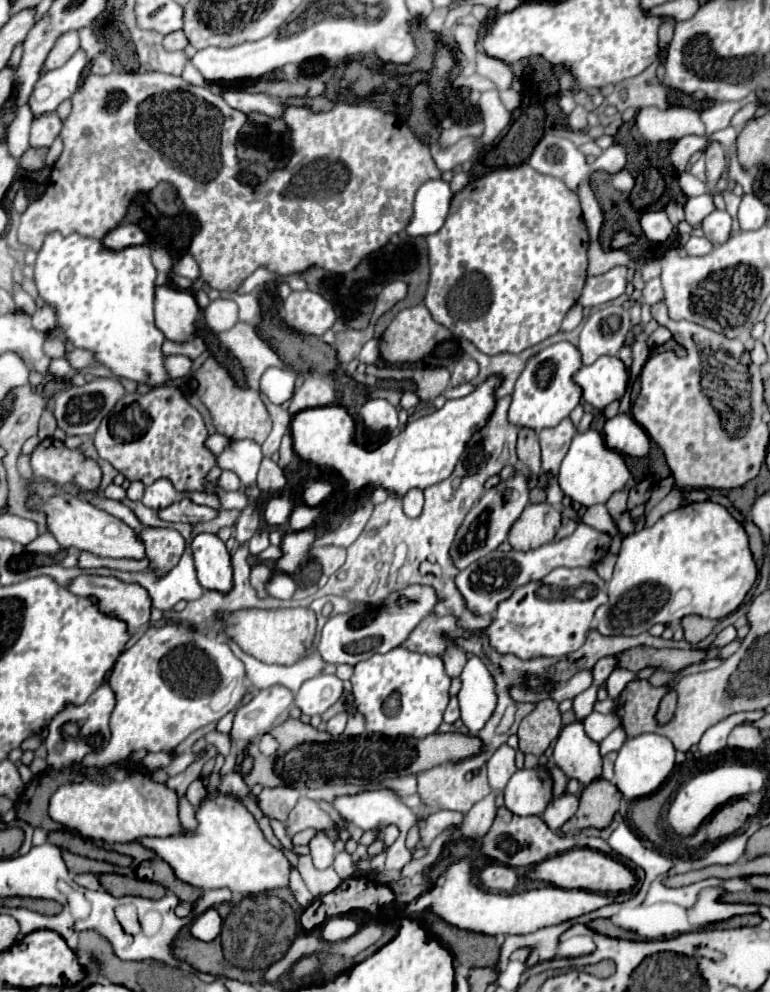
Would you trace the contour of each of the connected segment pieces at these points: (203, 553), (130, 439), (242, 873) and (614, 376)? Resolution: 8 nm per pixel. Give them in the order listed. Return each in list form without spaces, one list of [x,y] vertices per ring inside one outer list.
[[[202,533],[192,541],[194,563],[198,581],[204,589],[218,591],[222,595],[232,591],[234,575],[232,575],[232,561],[230,553],[222,539],[210,533]]]
[[[164,385],[150,389],[148,393],[124,395],[124,399],[116,403],[112,413],[102,419],[94,435],[94,445],[98,449],[98,455],[110,461],[126,479],[142,481],[144,485],[150,485],[158,479],[168,479],[176,491],[188,493],[188,491],[204,491],[206,475],[216,465],[216,455],[204,445],[206,439],[208,429],[204,425],[202,415],[188,403],[188,399],[176,385]]]
[[[212,793],[206,797],[204,805],[200,805],[200,809],[196,809],[196,817],[198,817],[200,825],[192,835],[176,835],[172,839],[140,839],[140,843],[144,847],[156,851],[156,855],[174,869],[178,879],[182,879],[184,883],[190,883],[202,891],[228,887],[234,895],[246,897],[246,895],[254,895],[254,893],[262,893],[262,891],[288,887],[288,877],[290,877],[288,857],[278,847],[274,847],[266,841],[254,815],[240,803],[240,799],[230,797],[230,795]]]
[[[600,357],[592,365],[584,365],[576,373],[576,383],[582,387],[582,399],[596,409],[608,407],[628,391],[630,369],[620,357]]]

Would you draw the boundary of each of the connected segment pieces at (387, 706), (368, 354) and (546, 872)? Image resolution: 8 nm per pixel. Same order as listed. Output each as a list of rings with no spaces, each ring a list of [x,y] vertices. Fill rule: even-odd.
[[[396,647],[384,655],[372,655],[356,665],[352,681],[354,705],[366,717],[366,731],[378,735],[426,737],[436,733],[448,705],[450,677],[444,673],[444,663],[436,655],[420,655]]]
[[[370,339],[370,341],[364,345],[362,353],[358,355],[358,361],[360,361],[360,363],[366,363],[366,365],[374,365],[374,363],[378,363],[378,361],[380,361],[380,347],[378,347],[378,339]]]
[[[570,849],[562,853],[562,857],[558,855],[558,857],[544,859],[542,863],[532,867],[528,877],[532,881],[548,881],[550,885],[556,885],[560,889],[586,889],[586,891],[614,893],[614,895],[628,891],[636,885],[636,875],[626,865],[594,849]]]

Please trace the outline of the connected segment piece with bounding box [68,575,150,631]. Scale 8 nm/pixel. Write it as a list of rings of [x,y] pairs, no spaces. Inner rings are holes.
[[[80,575],[68,587],[80,597],[96,597],[100,609],[128,623],[130,631],[150,621],[150,597],[140,585],[128,585],[114,577]]]

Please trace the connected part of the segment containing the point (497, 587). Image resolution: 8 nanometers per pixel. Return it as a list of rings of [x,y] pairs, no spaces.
[[[580,523],[576,531],[560,541],[546,543],[534,551],[492,551],[482,561],[476,561],[468,565],[464,571],[460,571],[454,579],[456,589],[466,601],[468,611],[472,611],[476,617],[492,615],[498,609],[498,603],[506,601],[518,587],[526,585],[528,581],[540,581],[546,577],[554,567],[596,567],[596,563],[608,553],[612,537],[608,533],[598,533],[592,527]]]

